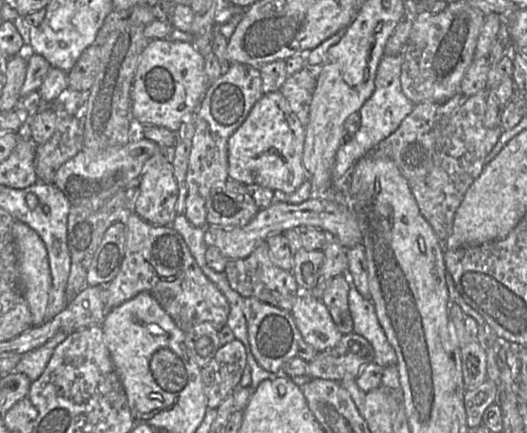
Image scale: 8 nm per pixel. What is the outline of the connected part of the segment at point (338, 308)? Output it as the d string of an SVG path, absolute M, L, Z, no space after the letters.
M340 274L328 282L321 297L336 327L343 335L353 332L353 319L348 305L349 289L348 274Z

